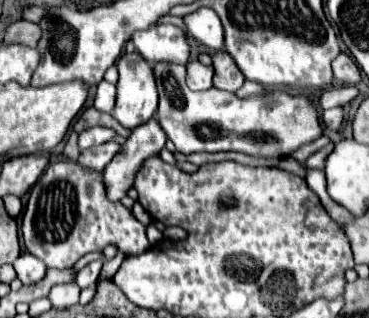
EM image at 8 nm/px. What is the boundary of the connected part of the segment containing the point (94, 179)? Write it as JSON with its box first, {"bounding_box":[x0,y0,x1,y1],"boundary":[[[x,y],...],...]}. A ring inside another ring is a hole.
{"bounding_box":[22,161,150,269],"boundary":[[[52,161],[34,183],[22,215],[22,235],[28,253],[56,269],[72,267],[82,255],[102,251],[110,243],[126,257],[136,257],[150,249],[146,227],[136,221],[130,209],[106,197],[102,173],[78,169],[76,161]]]}

